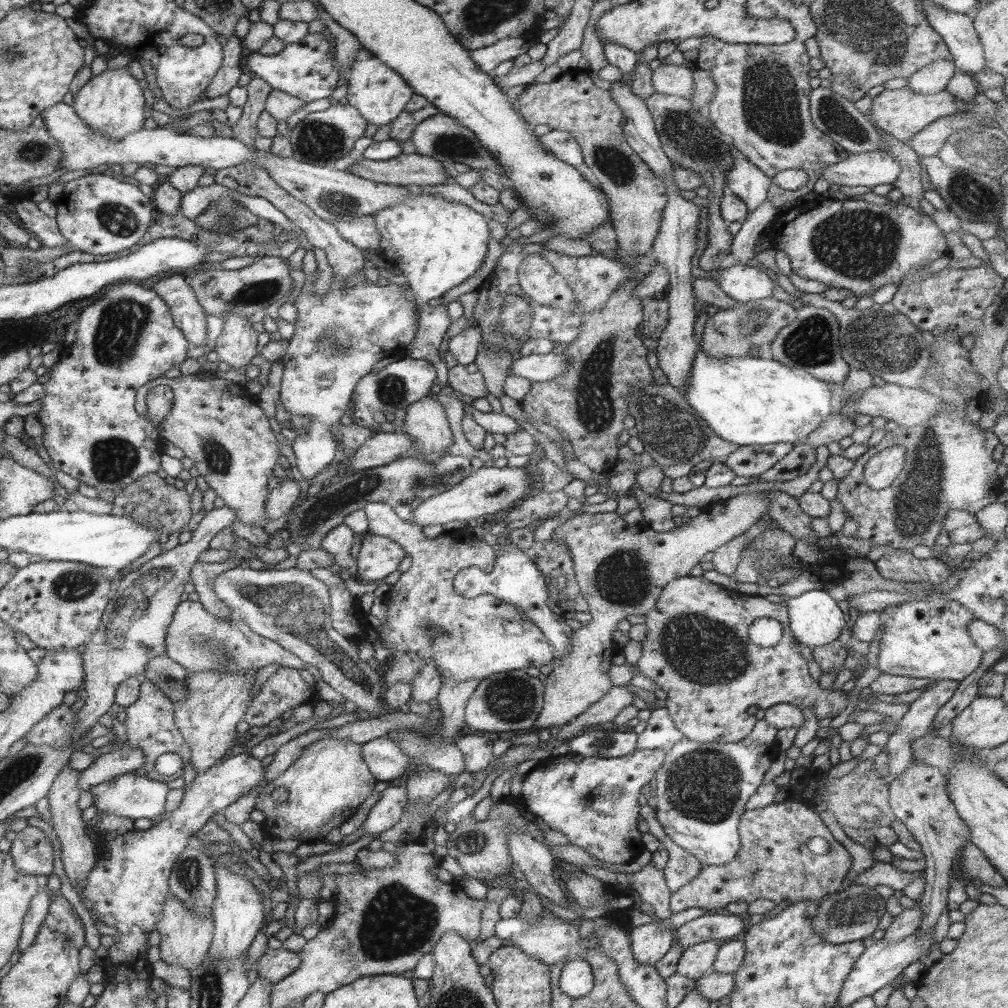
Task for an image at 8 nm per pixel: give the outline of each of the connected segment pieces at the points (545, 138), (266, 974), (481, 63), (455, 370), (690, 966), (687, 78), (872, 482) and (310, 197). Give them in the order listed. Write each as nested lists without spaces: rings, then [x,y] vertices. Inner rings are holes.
[[[551,130],[539,138],[539,142],[553,152],[555,158],[567,162],[569,166],[581,166],[583,164],[583,150],[567,130]]]
[[[269,950],[257,960],[257,974],[259,978],[277,984],[283,982],[283,978],[289,978],[299,964],[303,962],[303,958],[297,952],[289,952],[289,950]]]
[[[505,38],[487,48],[473,50],[471,58],[483,72],[491,74],[501,62],[507,62],[507,60],[513,60],[515,56],[527,54],[527,50],[535,44],[539,44],[539,38]]]
[[[467,364],[467,366],[453,366],[447,370],[447,386],[461,394],[467,396],[471,400],[477,398],[485,398],[487,396],[487,386],[483,386],[483,374],[479,374],[479,368],[475,364]]]
[[[707,940],[707,942],[687,946],[677,962],[677,974],[685,976],[687,980],[693,980],[693,982],[697,982],[705,974],[709,974],[711,966],[717,958],[719,944],[721,942],[717,942],[717,940]]]
[[[661,64],[651,72],[651,84],[657,94],[691,98],[693,84],[695,84],[693,82],[693,68]]]
[[[891,446],[871,456],[863,466],[865,484],[871,490],[883,490],[891,486],[897,480],[901,468],[905,466],[903,456],[905,456],[905,450],[901,446]]]
[[[63,102],[43,110],[43,120],[45,128],[49,134],[59,142],[65,160],[59,164],[59,168],[67,168],[67,172],[77,172],[77,170],[87,170],[87,168],[97,168],[101,164],[109,166],[123,166],[123,164],[133,164],[139,162],[151,162],[159,170],[177,170],[183,166],[199,166],[199,168],[209,168],[209,170],[225,170],[225,168],[235,168],[241,164],[249,164],[253,168],[263,170],[269,180],[279,184],[287,194],[293,198],[301,200],[305,206],[309,206],[315,216],[331,222],[331,220],[351,220],[357,216],[369,216],[371,212],[389,208],[397,200],[403,200],[407,196],[405,188],[399,186],[389,186],[389,184],[377,184],[363,180],[359,176],[353,176],[349,172],[337,172],[329,166],[313,166],[307,162],[299,162],[293,156],[277,156],[273,152],[261,152],[255,150],[253,146],[243,144],[241,140],[235,138],[199,138],[199,136],[183,136],[177,134],[175,130],[165,130],[165,128],[153,128],[153,130],[139,130],[131,132],[127,136],[115,138],[105,132],[99,132],[91,128],[83,118],[75,114],[73,106],[67,106]]]

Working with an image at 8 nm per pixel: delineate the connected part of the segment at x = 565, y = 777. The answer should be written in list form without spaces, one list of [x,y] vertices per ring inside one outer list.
[[[633,750],[623,758],[595,758],[567,754],[535,766],[523,776],[519,800],[525,810],[543,820],[549,830],[567,838],[569,846],[581,848],[601,864],[631,864],[645,850],[635,830],[639,816],[639,790],[665,760],[663,750]]]

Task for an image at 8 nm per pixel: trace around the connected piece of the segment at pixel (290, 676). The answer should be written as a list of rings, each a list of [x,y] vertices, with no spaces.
[[[279,668],[271,674],[259,694],[247,704],[247,714],[243,720],[249,726],[265,726],[273,718],[279,718],[285,710],[291,710],[299,704],[307,704],[315,694],[313,686],[307,686],[297,670],[293,668]]]

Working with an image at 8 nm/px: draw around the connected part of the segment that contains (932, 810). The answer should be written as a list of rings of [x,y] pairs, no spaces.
[[[913,762],[911,768],[907,768],[897,780],[889,784],[889,806],[893,810],[893,816],[907,826],[915,842],[921,846],[921,854],[925,856],[925,870],[923,870],[925,888],[921,892],[923,922],[919,934],[931,932],[935,920],[947,908],[947,888],[949,888],[947,876],[949,870],[955,866],[953,858],[957,856],[957,850],[967,846],[971,840],[967,824],[963,822],[963,818],[959,818],[953,802],[945,792],[947,792],[945,772],[917,762]]]

